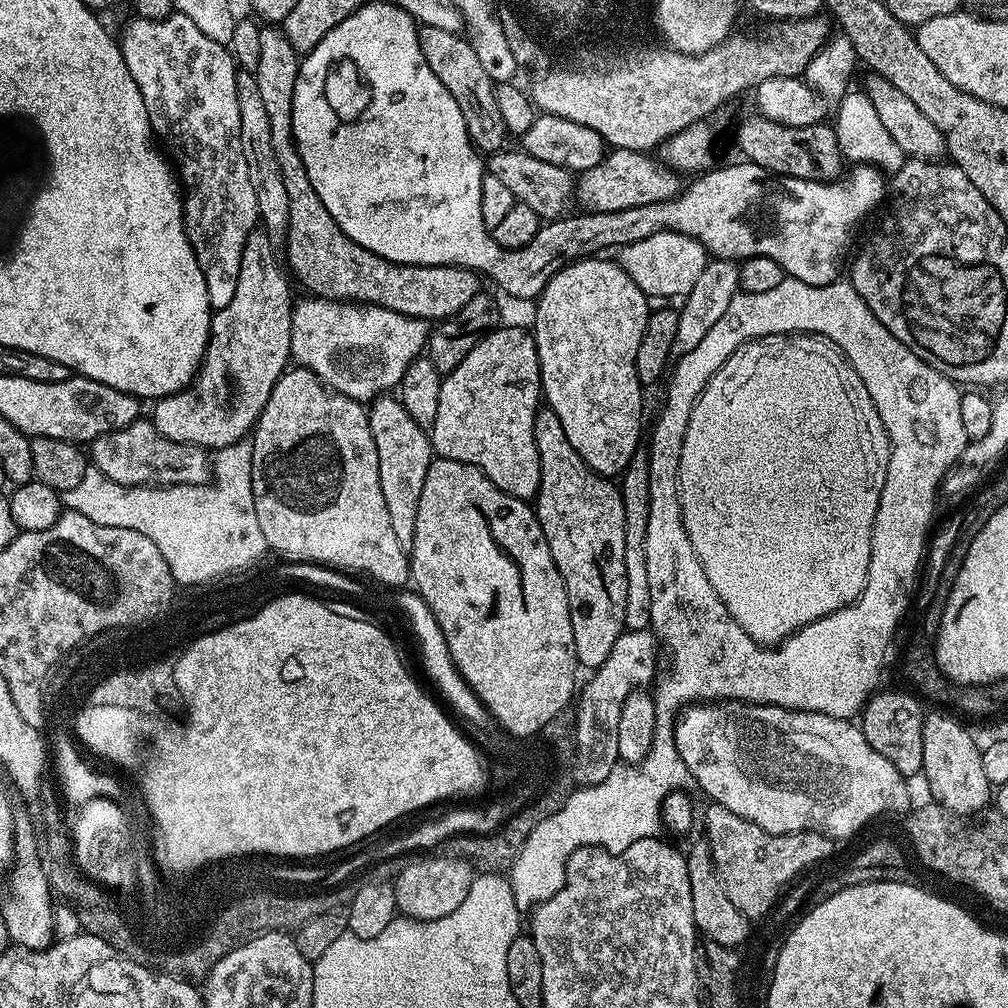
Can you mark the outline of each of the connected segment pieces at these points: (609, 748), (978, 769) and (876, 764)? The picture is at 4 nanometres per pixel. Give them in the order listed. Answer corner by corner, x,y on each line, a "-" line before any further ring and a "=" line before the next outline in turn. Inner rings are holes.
625,630
614,642
610,658
591,673
588,681
583,681
574,704
575,719
575,779
581,785
600,784
614,770
620,760
618,752
618,718
622,713
622,704
633,689
647,685
652,675
655,677
656,663
662,656
662,648
656,633
642,630
=
936,712
925,715
922,726
922,780
928,783
928,792
935,803
940,804
945,812
955,812
960,816
971,816
984,812
994,796
994,785
982,771
982,748
976,740
952,716
943,716
=
721,700
719,702
696,702
685,707
677,715
675,730
674,742
678,754
682,758
682,762
686,762
694,784
697,784
709,796
707,799
711,803
720,803
727,810
733,811
734,814
746,819
747,822
754,823
771,835
814,831
832,837
836,842
841,842
847,836
854,835
859,828
866,827
868,820
874,819
875,816
880,816
883,812
896,812
899,808
907,809
909,807
908,788
904,785
907,784
906,777
898,770
894,770
894,765
886,762
886,758
882,758
882,754
878,754
878,750
874,750
874,746
870,746
870,742
866,742
863,727
852,720
830,718
826,714
817,712
795,712
773,704
746,704
742,700

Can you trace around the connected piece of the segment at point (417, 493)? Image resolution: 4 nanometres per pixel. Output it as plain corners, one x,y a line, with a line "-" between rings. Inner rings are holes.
392,394
376,397
367,405
370,434
374,434
374,446
378,450
378,482
382,482
382,498
386,498
386,511
390,514
390,523
398,542
408,550
414,542
414,522
418,518
418,498
422,498
422,485
426,482
426,470
430,470
434,459
432,441
429,433
402,406
399,398

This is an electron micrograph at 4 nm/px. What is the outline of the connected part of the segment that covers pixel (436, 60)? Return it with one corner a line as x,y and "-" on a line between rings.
423,26
419,29
420,49
430,66
434,70
434,78
450,90
450,98
458,102
458,110
462,110
462,118
466,122
468,137
481,153
491,154
501,151
505,147
504,139
509,139
506,122
502,122
502,113
498,110
496,84
486,74
478,54
474,54
471,40
460,32
438,30
438,26

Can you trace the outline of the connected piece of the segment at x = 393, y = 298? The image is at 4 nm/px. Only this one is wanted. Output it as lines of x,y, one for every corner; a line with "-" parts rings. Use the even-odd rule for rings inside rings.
264,26
260,32
261,50
254,75
270,117
270,146
274,146
274,158
278,158
282,183
290,198
288,236
282,248
288,251
286,264
291,275
300,279
305,293
321,296
324,300
373,304
419,320
439,322
462,310
470,298
481,295
482,280
477,273
458,266
395,264
346,238
338,222
330,218
330,210
326,210
322,198
314,194
310,174
306,174
306,166
302,166
302,158
292,137
292,103
301,53
290,46
283,27

